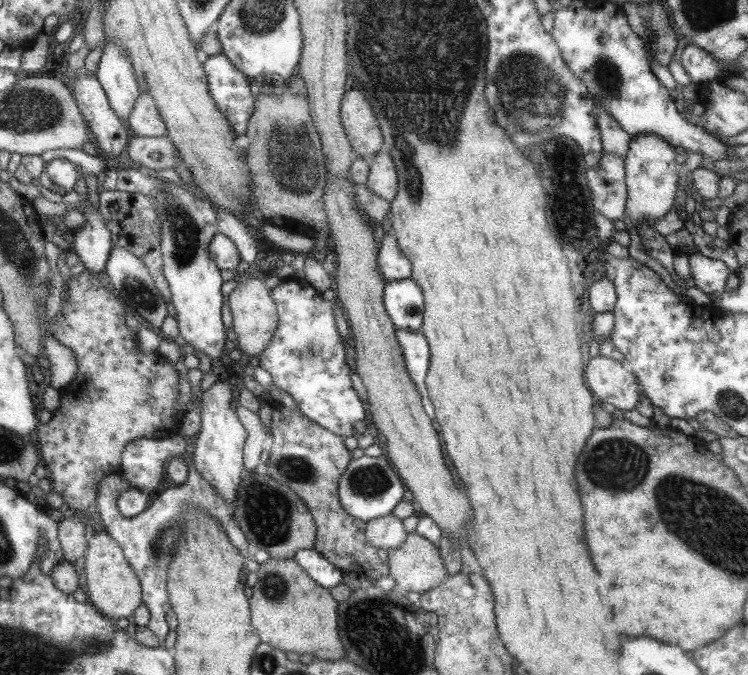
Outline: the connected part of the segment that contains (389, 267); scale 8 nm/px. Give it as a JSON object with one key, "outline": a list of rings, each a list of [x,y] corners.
{"outline":[[[394,230],[385,233],[382,238],[382,248],[379,261],[379,270],[386,280],[410,279],[413,274],[413,264],[402,252],[397,234]]]}

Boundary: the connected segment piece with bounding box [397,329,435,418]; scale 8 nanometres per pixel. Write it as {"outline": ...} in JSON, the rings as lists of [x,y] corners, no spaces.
{"outline":[[[397,329],[397,339],[404,353],[409,375],[423,396],[425,411],[434,418],[435,408],[429,399],[428,385],[425,383],[432,362],[432,350],[428,338],[421,331],[408,332],[408,330]]]}

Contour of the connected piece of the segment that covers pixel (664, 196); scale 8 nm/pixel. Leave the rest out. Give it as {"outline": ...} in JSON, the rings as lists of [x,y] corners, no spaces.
{"outline":[[[656,134],[633,136],[625,156],[628,188],[626,208],[628,208],[628,218],[632,220],[632,224],[637,227],[650,225],[650,222],[658,221],[674,206],[678,188],[678,171],[681,168],[675,158],[674,146],[668,144],[662,136],[656,136]]]}

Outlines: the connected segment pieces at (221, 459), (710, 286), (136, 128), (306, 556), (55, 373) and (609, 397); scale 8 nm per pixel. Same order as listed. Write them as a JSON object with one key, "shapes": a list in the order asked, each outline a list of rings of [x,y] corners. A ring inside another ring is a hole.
{"shapes":[[[[224,379],[216,381],[201,395],[201,428],[192,459],[196,471],[228,502],[228,508],[232,511],[232,504],[238,497],[243,480],[242,448],[248,438],[248,429],[240,424],[237,412],[232,408],[232,388]]],[[[700,255],[689,258],[695,286],[703,290],[712,300],[720,299],[726,292],[726,278],[732,271],[720,260],[712,260]]],[[[140,90],[131,116],[126,121],[134,136],[159,137],[167,134],[167,126],[157,108],[153,94]]],[[[316,549],[296,551],[294,560],[312,577],[321,588],[332,589],[343,582],[345,572]]],[[[44,333],[44,345],[42,361],[50,369],[51,386],[56,389],[63,388],[77,375],[75,354],[50,333]]],[[[602,355],[590,358],[590,364],[586,365],[586,380],[601,402],[608,402],[620,410],[637,408],[640,394],[634,374],[626,364]]]]}

